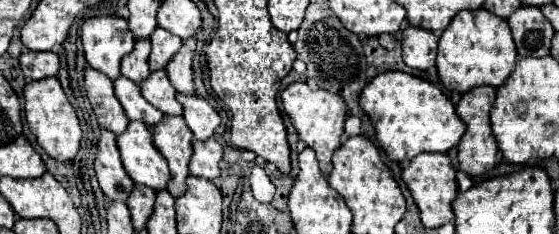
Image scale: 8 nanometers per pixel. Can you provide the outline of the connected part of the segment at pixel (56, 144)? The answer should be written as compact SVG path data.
M51 77L51 79L45 79L45 81L27 83L23 93L25 93L25 119L29 123L29 129L37 137L37 143L53 159L57 159L61 163L73 161L77 151L79 151L79 147L81 147L83 131L81 131L77 113L71 107L71 103L69 103L59 79Z

